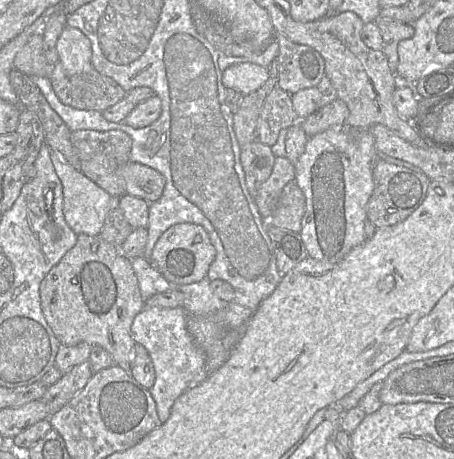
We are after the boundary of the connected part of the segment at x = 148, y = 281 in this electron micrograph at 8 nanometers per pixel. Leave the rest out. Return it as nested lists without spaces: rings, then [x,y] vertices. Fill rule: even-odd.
[[[144,256],[136,257],[131,263],[144,302],[155,294],[175,288]]]

